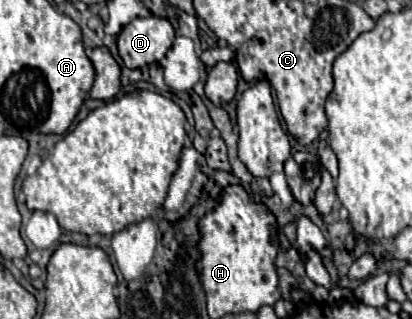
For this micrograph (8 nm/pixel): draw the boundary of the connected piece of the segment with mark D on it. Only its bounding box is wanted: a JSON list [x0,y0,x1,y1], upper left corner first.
[118,18,174,68]

